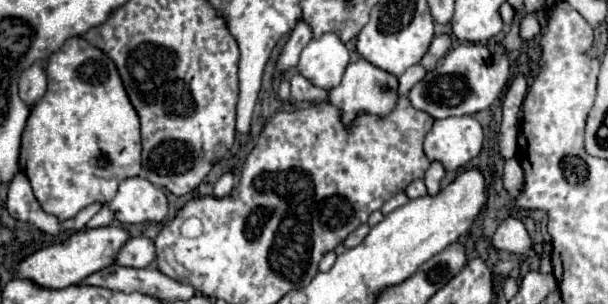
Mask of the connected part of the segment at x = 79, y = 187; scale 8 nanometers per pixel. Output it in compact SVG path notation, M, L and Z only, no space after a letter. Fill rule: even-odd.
M76 36L66 40L60 50L48 58L46 74L48 90L32 106L22 134L20 170L28 176L42 210L64 222L74 218L88 204L110 202L122 180L140 174L140 120L112 60L98 48L92 48L84 38Z

